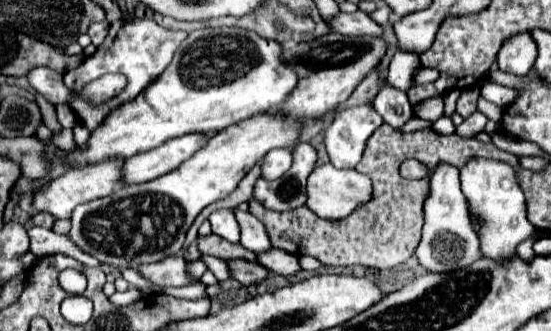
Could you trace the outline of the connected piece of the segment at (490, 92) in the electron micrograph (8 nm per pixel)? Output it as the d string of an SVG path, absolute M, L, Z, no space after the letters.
M485 82L480 89L480 94L486 101L492 101L498 107L504 109L504 107L508 107L508 103L512 103L512 91L514 91L514 97L516 97L518 95L516 89L510 89L510 87L493 82Z

